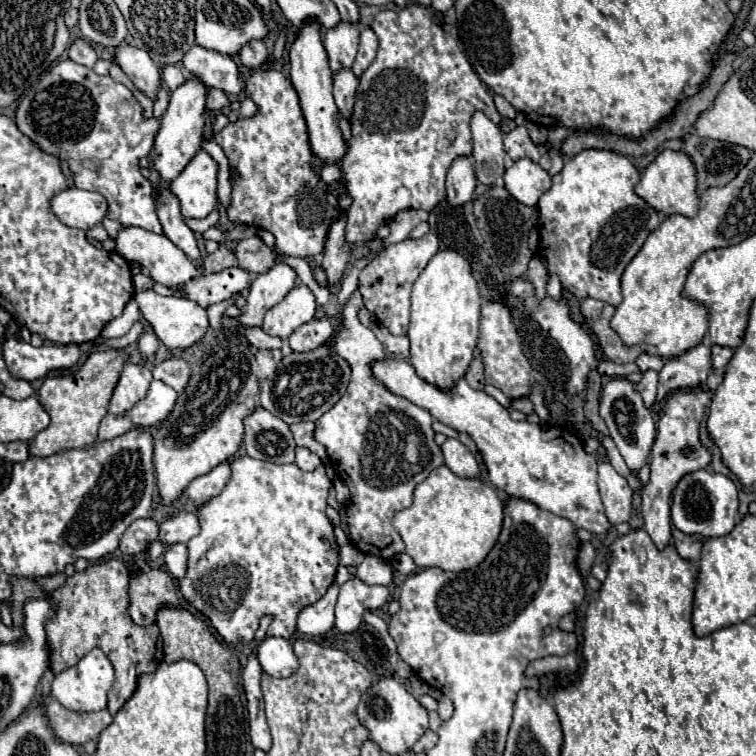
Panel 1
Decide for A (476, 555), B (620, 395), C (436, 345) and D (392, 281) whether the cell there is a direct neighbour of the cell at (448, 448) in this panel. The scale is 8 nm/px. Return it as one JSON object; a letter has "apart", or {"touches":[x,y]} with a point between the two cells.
{"A":{"touches":[459,475]},"B":"apart","C":"apart","D":"apart"}

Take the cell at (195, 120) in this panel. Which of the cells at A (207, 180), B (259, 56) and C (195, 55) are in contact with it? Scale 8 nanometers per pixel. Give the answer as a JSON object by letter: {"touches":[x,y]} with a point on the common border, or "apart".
{"A":{"touches":[185,165]},"B":"apart","C":{"touches":[200,79]}}

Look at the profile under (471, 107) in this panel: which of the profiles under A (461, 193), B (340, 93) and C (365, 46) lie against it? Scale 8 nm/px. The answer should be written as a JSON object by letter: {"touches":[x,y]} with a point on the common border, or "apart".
{"A":{"touches":[448,170]},"B":{"touches":[354,99]},"C":{"touches":[376,50]}}

